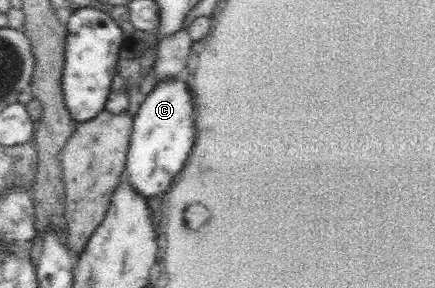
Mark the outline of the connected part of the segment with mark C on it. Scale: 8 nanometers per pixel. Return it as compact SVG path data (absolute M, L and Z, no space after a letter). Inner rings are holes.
M177 77L158 81L147 97L141 98L141 105L133 118L125 170L134 189L146 198L167 194L194 146L194 99L188 85Z

